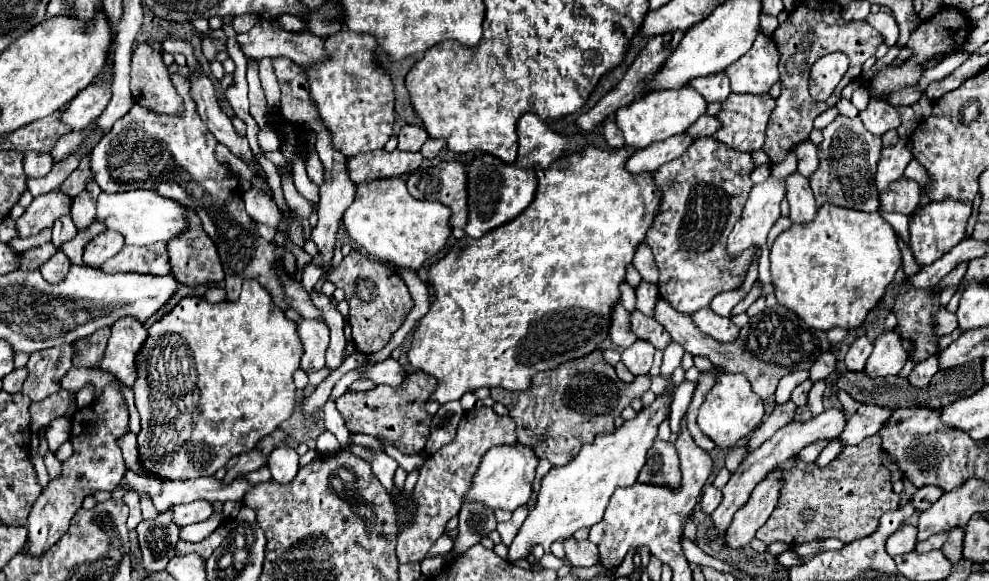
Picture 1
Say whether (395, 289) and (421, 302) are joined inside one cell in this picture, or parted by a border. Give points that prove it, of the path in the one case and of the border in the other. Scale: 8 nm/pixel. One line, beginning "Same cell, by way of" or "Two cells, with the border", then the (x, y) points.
Two cells, with the border (395, 333), (405, 322), (407, 315), (413, 310), (414, 301), (407, 284), (399, 273), (395, 271), (394, 267)

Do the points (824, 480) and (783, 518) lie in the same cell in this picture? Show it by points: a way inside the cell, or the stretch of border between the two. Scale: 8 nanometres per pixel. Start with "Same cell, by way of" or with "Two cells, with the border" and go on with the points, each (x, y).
Same cell, by way of (801, 496)

